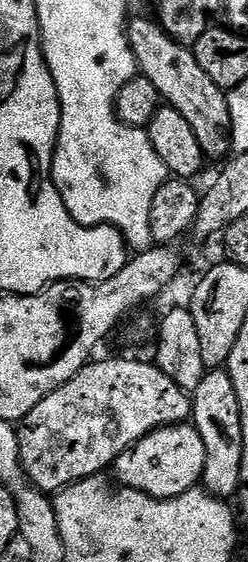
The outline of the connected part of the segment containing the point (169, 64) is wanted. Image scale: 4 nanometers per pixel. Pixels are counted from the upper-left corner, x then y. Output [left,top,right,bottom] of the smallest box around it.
[127,16,232,158]

